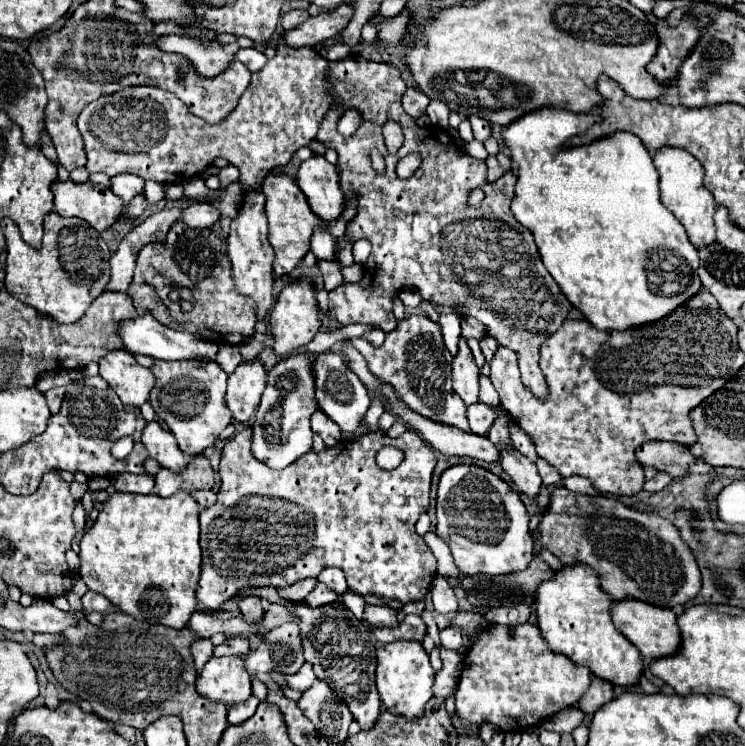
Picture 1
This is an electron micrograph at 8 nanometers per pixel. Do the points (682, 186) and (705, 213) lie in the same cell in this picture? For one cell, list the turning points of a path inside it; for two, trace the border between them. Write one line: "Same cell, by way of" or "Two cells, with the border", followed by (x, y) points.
Same cell, by way of (692, 203)

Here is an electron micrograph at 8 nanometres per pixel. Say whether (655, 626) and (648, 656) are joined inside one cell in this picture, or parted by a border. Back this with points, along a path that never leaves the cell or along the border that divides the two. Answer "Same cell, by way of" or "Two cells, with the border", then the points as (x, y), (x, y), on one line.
Same cell, by way of (649, 653)

